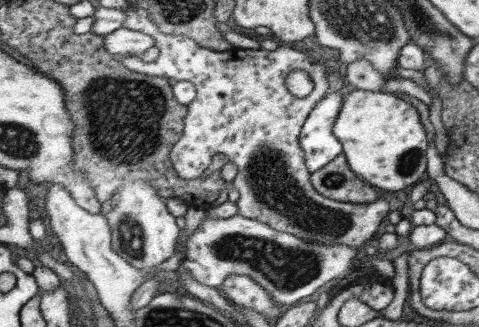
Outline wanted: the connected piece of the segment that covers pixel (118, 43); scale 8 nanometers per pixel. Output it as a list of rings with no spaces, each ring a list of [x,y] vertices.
[[[121,27],[106,35],[108,51],[120,62],[126,56],[142,56],[147,50],[156,46],[156,40],[141,32],[127,27]]]

